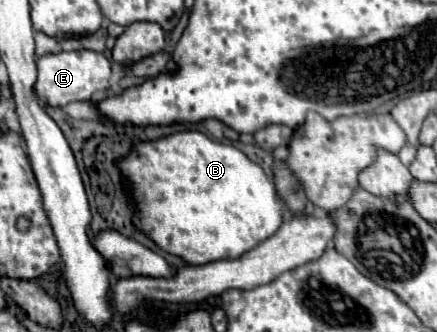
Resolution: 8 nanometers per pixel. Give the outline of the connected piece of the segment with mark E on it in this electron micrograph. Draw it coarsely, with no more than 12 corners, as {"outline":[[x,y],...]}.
{"outline":[[96,51],[38,57],[36,93],[48,105],[92,101],[110,87]]}

